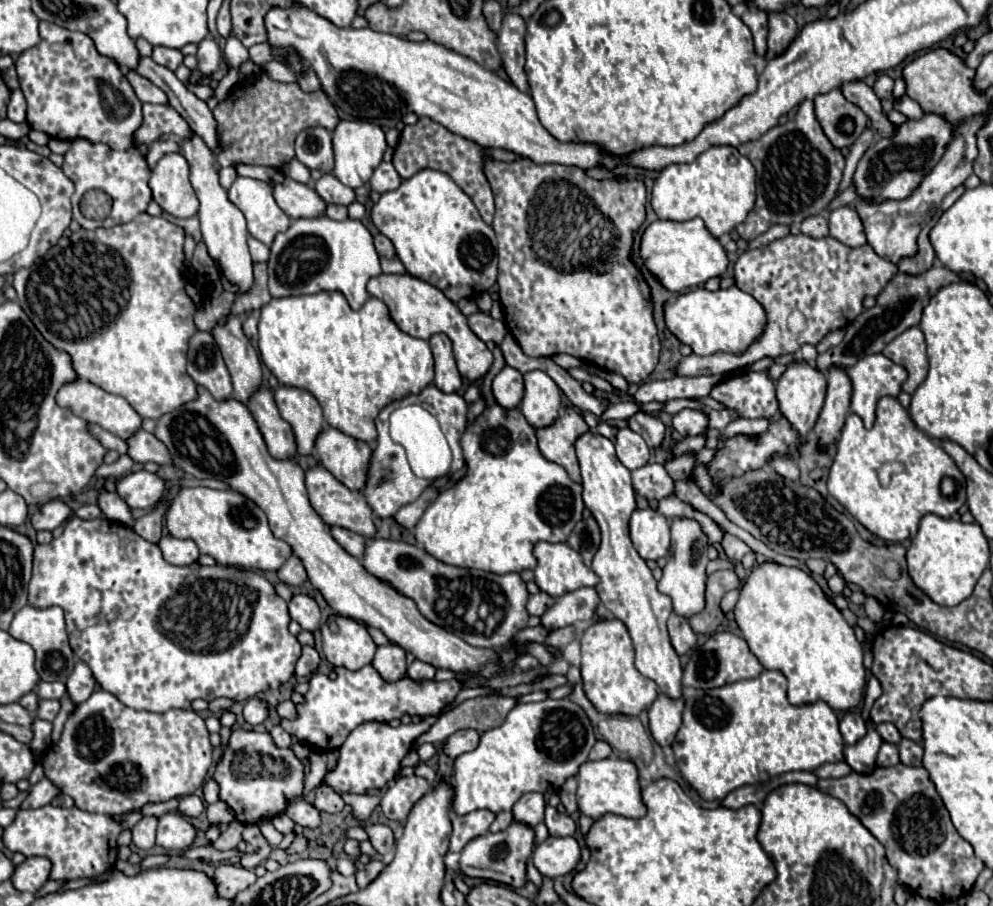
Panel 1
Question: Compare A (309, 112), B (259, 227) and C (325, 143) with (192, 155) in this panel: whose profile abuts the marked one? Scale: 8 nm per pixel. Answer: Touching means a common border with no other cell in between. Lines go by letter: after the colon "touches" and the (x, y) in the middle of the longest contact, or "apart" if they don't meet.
A: touches (215, 160)
B: touches (240, 210)
C: apart

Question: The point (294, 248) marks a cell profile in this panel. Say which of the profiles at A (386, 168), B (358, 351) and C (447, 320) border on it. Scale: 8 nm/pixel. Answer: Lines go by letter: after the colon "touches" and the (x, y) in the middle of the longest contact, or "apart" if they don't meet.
A: apart
B: touches (327, 291)
C: touches (368, 281)

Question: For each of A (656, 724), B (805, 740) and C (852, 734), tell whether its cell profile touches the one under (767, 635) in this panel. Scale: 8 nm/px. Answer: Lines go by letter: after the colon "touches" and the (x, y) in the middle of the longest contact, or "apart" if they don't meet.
A: apart
B: touches (802, 704)
C: touches (849, 710)

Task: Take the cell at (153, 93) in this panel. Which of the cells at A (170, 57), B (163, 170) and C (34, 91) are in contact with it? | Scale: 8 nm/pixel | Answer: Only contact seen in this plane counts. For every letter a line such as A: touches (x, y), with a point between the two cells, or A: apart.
A: apart
B: apart
C: touches (132, 87)

